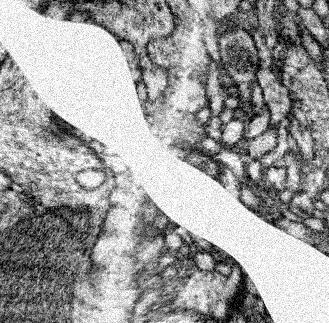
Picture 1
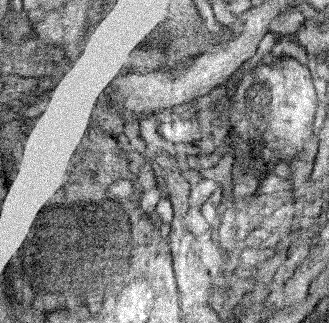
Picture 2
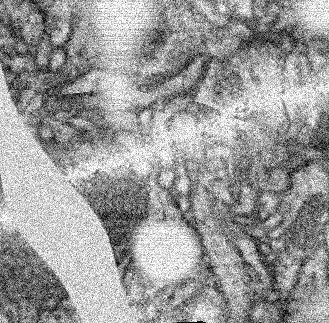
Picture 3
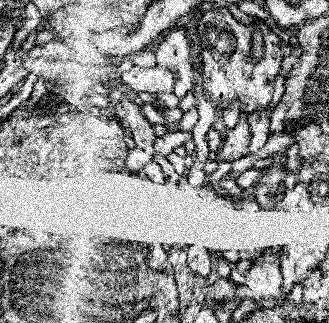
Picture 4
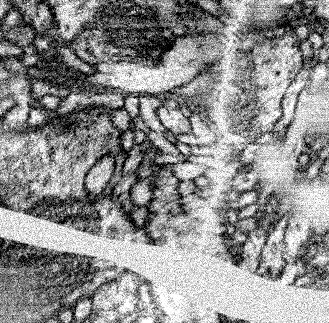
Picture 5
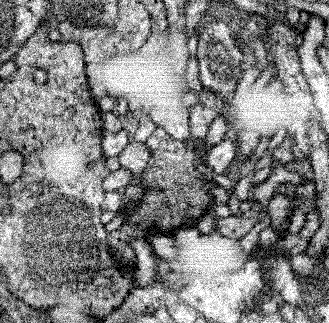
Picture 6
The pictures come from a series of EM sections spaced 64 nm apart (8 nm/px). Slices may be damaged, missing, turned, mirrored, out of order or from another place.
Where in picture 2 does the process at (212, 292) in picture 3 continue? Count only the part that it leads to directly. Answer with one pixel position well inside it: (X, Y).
(76, 246)

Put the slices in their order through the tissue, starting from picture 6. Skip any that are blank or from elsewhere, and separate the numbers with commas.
6, 1, 4, 2, 5, 3

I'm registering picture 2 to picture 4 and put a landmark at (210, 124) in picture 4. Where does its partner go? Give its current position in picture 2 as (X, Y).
(248, 162)

